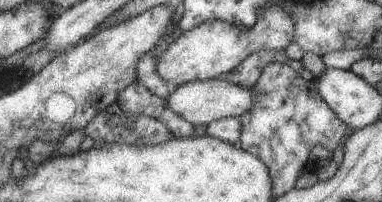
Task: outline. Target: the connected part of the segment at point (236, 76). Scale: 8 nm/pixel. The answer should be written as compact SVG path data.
M260 49L259 51L249 54L236 68L220 75L218 78L225 80L230 84L238 85L239 87L250 90L252 85L258 80L262 68L271 62L287 64L305 81L314 80L312 73L309 70L306 70L300 64L300 61L295 61L286 57L284 51L272 51L266 49Z

